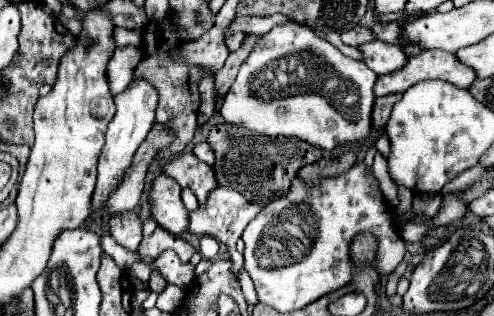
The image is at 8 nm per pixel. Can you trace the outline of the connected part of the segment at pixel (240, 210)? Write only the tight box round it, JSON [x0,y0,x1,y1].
[189,188,263,280]

